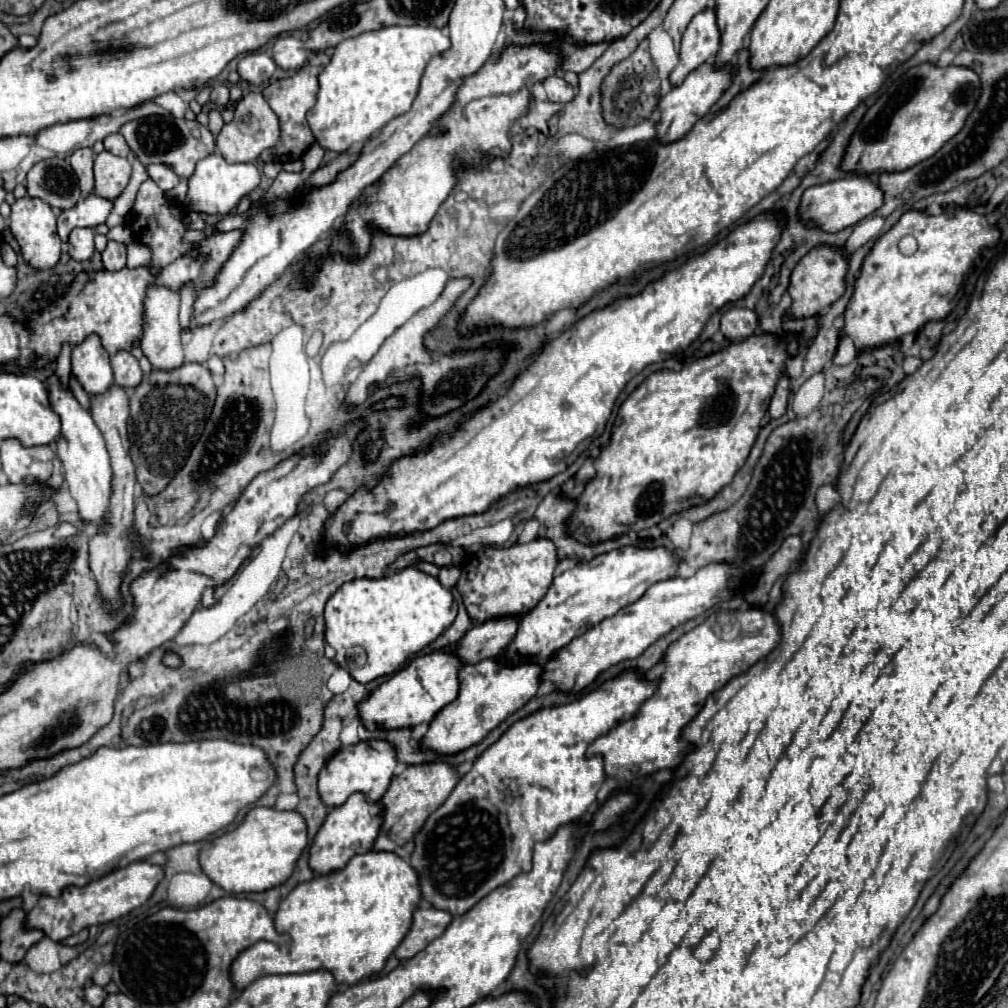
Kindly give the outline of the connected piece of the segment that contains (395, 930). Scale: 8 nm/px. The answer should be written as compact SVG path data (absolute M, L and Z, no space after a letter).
M367 851L355 855L347 867L331 871L327 875L315 875L311 881L299 883L279 905L275 913L275 925L279 933L289 933L291 943L275 945L261 941L239 953L233 961L233 983L237 991L251 985L257 977L269 973L309 973L317 969L329 969L337 983L357 983L361 977L379 973L387 957L397 949L397 945L407 935L413 923L413 911L423 903L423 893L419 885L419 875L409 861L399 857L393 851Z

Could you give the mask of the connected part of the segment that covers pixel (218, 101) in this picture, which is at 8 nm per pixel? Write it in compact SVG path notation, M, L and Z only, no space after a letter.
M215 85L211 91L211 101L217 107L225 107L229 103L229 87L227 85Z

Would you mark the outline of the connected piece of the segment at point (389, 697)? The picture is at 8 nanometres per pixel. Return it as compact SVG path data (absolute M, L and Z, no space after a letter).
M437 649L429 655L415 657L399 673L383 681L369 697L361 703L361 721L367 729L397 729L397 727L415 727L419 723L431 721L445 705L457 699L459 695L459 671L465 667L461 657L451 649Z

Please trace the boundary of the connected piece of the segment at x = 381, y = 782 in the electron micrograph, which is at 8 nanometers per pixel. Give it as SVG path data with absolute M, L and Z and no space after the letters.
M371 739L371 741L359 741L357 745L341 747L335 757L321 769L319 777L319 789L321 797L325 797L325 805L341 805L341 801L347 801L351 793L365 793L369 801L381 801L385 791L391 785L393 779L393 769L397 767L397 751L395 745L387 739Z

